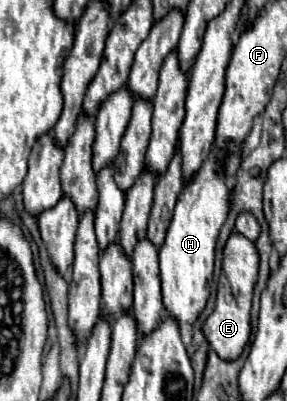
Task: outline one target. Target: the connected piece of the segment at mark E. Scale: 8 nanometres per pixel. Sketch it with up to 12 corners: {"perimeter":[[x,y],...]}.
{"perimeter":[[232,232],[204,334],[220,358],[250,340],[256,244]]}

